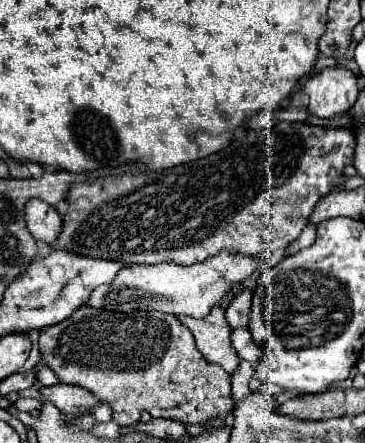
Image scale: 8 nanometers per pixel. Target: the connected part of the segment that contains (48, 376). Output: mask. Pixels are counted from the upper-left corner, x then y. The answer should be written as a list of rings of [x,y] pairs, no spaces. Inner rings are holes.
[[[40,365],[40,369],[38,369],[38,383],[50,387],[50,385],[56,385],[56,383],[62,383],[62,381],[48,369],[48,365],[46,367]]]

